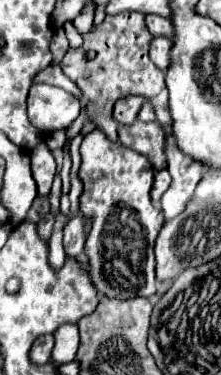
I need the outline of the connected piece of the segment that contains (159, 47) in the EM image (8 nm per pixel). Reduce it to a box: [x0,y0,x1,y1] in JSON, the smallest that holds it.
[149,36,171,70]

